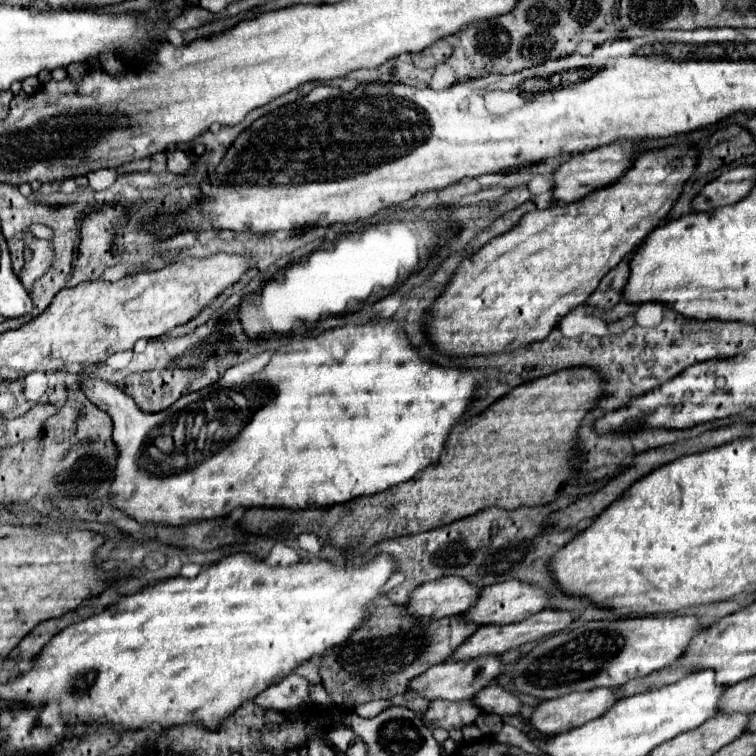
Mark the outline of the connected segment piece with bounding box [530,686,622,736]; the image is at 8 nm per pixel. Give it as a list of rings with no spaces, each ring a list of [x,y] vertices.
[[[612,686],[612,688],[592,688],[588,692],[572,692],[568,696],[562,696],[562,698],[554,698],[554,700],[546,700],[546,702],[540,702],[532,716],[530,716],[530,724],[540,730],[542,734],[548,734],[548,736],[556,736],[556,734],[562,734],[562,732],[568,732],[576,726],[582,726],[590,720],[596,720],[600,716],[604,716],[618,700],[620,700],[620,686]]]

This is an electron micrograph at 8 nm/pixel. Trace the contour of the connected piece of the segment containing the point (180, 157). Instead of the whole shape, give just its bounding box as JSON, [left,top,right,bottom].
[168,150,192,174]

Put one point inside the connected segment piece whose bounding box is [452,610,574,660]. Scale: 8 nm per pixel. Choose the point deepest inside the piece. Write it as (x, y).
(489, 639)

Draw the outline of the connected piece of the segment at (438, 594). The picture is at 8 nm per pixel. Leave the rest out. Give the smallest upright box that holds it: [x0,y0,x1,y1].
[406,576,484,618]

